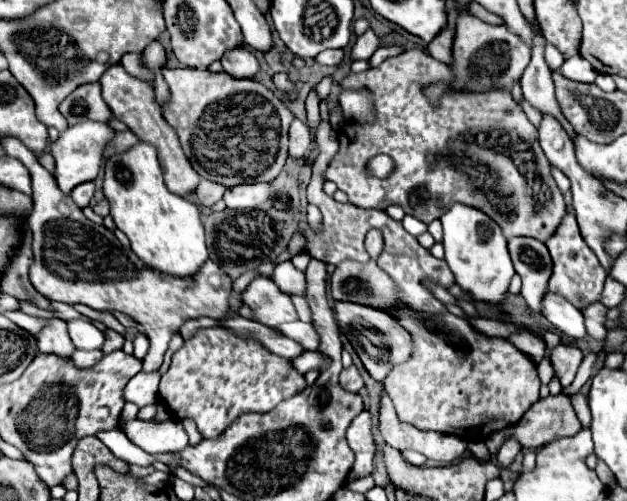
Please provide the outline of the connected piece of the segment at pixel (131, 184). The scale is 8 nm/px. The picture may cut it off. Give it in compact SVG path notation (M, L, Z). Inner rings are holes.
M138 142L126 152L110 156L104 166L102 190L104 190L104 198L110 202L110 216L114 218L116 226L128 236L130 246L136 252L136 256L144 260L146 264L150 264L152 268L158 268L160 272L166 272L170 276L192 276L208 260L200 212L186 198L176 196L170 190L166 190L164 180L162 180L162 168L158 164L156 150L152 144Z

